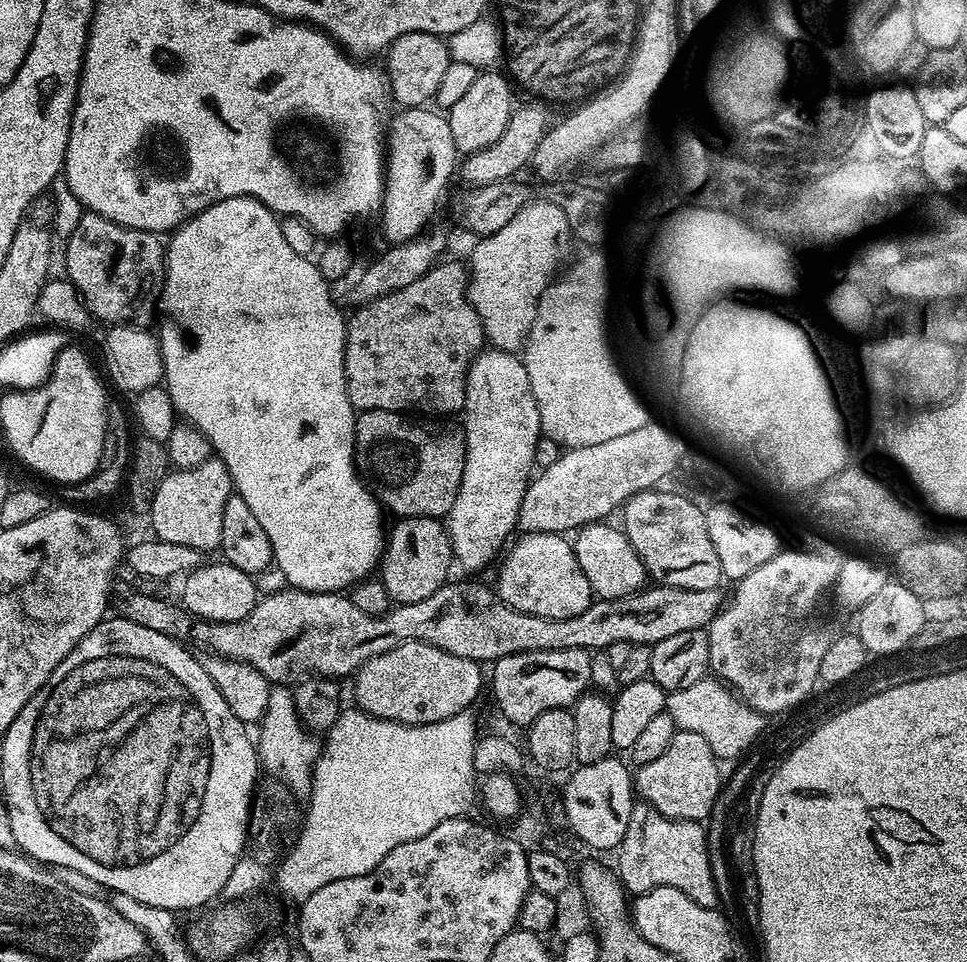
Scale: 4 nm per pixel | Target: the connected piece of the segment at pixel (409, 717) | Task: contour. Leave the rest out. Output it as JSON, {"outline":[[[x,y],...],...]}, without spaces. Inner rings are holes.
{"outline":[[[408,640],[405,644],[397,644],[394,650],[390,650],[386,654],[378,654],[374,658],[370,658],[370,662],[366,662],[354,674],[352,684],[352,696],[356,699],[355,707],[365,712],[366,715],[373,716],[376,719],[393,720],[399,724],[437,724],[446,718],[450,718],[459,712],[469,711],[470,705],[480,692],[480,668],[481,665],[470,658],[458,658],[458,654],[450,654],[446,650],[442,650],[433,644],[426,642],[418,642],[417,640]]]}

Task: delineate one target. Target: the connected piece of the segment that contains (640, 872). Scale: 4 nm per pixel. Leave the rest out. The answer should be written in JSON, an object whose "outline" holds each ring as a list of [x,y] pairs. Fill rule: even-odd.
{"outline":[[[643,802],[633,803],[630,814],[630,826],[626,826],[626,834],[618,849],[620,868],[618,879],[629,893],[649,892],[662,886],[670,886],[674,890],[682,890],[698,906],[716,908],[720,900],[720,888],[716,885],[716,876],[712,873],[712,856],[708,853],[708,836],[704,833],[705,825],[694,820],[671,820],[661,812]]]}

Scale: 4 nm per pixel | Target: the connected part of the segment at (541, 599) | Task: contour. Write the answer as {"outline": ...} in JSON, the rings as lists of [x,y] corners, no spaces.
{"outline":[[[538,532],[525,535],[508,552],[500,564],[500,577],[494,583],[494,592],[503,603],[518,612],[538,618],[574,618],[594,603],[592,587],[576,561],[573,545],[563,535]]]}

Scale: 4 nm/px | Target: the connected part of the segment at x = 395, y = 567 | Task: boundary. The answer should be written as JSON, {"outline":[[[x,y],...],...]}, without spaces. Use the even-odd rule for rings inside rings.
{"outline":[[[405,516],[395,523],[386,536],[378,565],[378,579],[392,602],[422,602],[422,598],[430,598],[430,594],[449,583],[448,571],[453,570],[454,559],[448,529],[434,516]]]}

